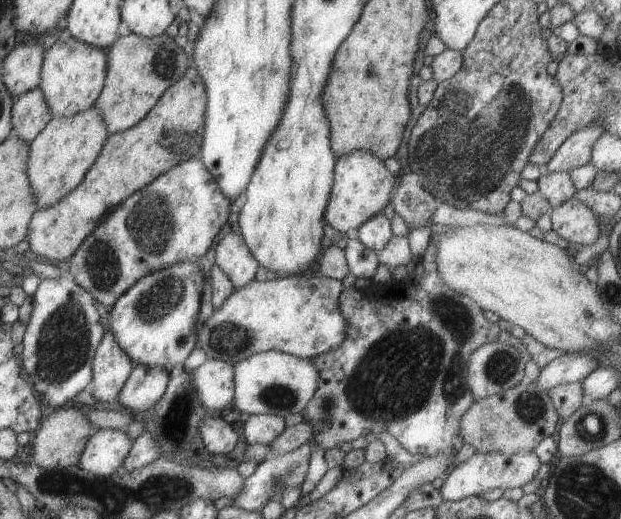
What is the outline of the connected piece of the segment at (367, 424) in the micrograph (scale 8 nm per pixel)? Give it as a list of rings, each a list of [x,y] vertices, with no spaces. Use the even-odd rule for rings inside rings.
[[[437,234],[430,237],[424,255],[417,258],[423,268],[418,280],[362,291],[351,286],[338,294],[338,310],[346,321],[346,336],[338,346],[311,359],[318,372],[318,387],[300,412],[302,420],[312,426],[310,446],[328,450],[368,433],[378,436],[386,432],[410,454],[424,457],[438,454],[450,460],[460,450],[463,445],[460,419],[474,401],[466,380],[468,356],[482,344],[497,341],[500,329],[484,318],[483,311],[471,298],[450,290],[442,282],[436,270],[436,238]]]

